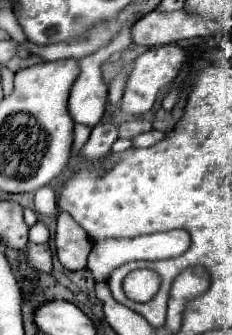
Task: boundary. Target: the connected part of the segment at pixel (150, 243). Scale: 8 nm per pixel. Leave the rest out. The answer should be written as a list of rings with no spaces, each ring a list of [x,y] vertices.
[[[165,231],[154,233],[149,236],[143,235],[133,239],[104,239],[102,243],[94,243],[94,249],[90,251],[88,257],[88,269],[92,271],[96,281],[108,281],[110,273],[120,267],[122,263],[128,261],[136,261],[136,259],[150,259],[154,255],[154,259],[166,259],[166,257],[178,257],[182,255],[190,245],[190,235],[186,231]]]

